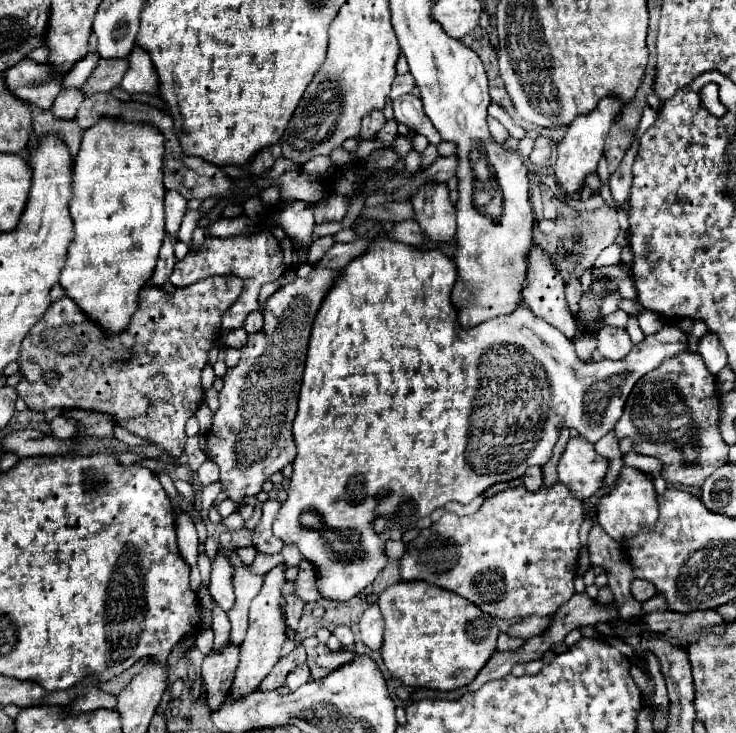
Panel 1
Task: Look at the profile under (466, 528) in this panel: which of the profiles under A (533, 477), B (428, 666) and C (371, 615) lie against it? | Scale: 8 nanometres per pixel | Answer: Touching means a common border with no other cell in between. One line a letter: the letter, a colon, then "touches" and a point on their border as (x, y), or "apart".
A: touches (530, 489)
B: touches (454, 594)
C: apart

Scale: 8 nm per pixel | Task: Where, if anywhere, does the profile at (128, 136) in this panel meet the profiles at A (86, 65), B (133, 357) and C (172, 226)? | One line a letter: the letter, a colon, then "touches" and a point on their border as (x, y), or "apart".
A: apart
B: touches (97, 322)
C: touches (164, 211)

